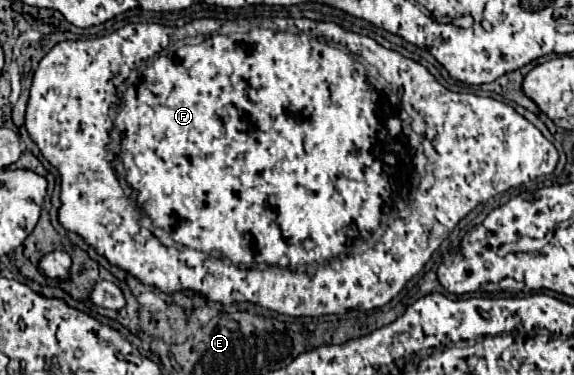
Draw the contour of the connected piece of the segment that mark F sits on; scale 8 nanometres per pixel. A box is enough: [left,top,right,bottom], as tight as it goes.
[24,17,558,317]

